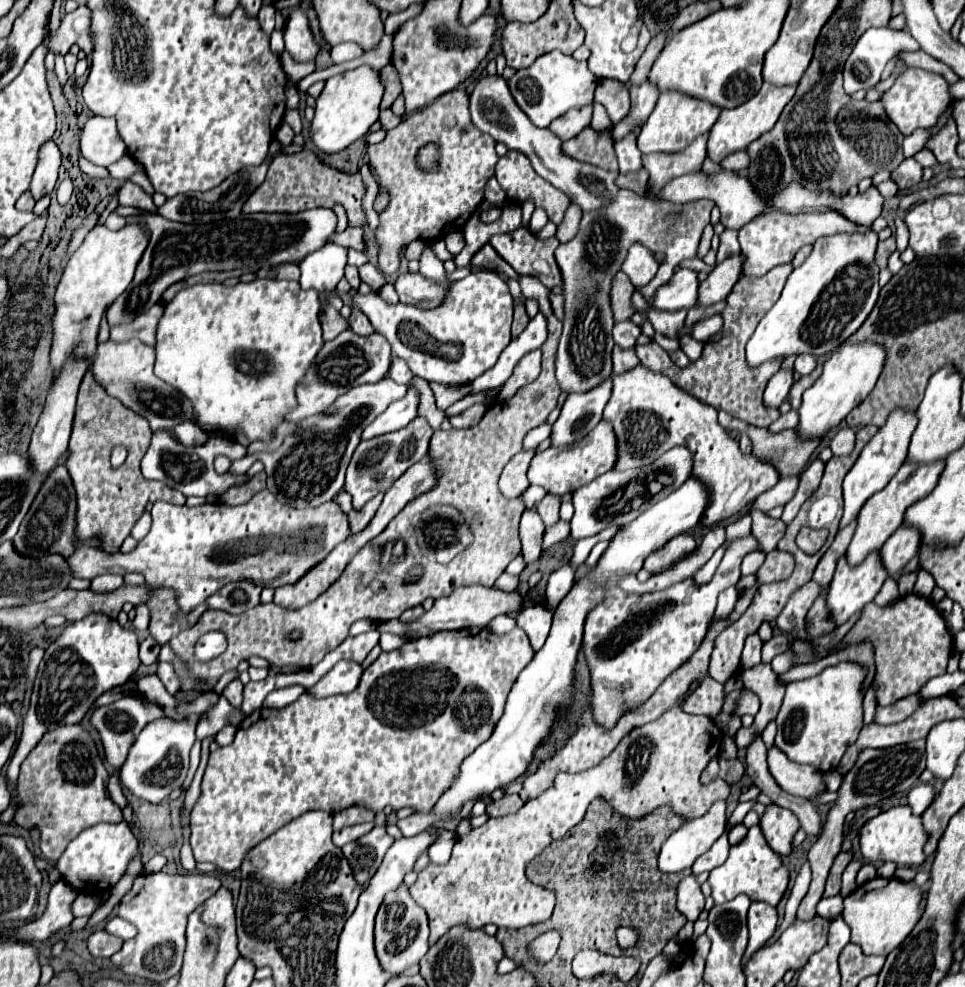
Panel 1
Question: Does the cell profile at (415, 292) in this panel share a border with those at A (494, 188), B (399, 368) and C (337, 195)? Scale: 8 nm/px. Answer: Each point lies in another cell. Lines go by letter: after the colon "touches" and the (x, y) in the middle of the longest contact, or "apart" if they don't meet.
A: apart
B: apart
C: apart

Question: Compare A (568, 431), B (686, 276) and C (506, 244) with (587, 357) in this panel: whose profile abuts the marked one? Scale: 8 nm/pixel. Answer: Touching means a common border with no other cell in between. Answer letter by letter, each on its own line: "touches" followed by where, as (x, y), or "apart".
A: touches (590, 388)
B: touches (659, 287)
C: touches (557, 265)

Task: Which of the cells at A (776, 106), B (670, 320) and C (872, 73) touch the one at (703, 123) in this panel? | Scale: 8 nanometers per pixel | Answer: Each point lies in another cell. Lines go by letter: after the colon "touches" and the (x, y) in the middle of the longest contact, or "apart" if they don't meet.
A: touches (716, 121)
B: apart
C: apart

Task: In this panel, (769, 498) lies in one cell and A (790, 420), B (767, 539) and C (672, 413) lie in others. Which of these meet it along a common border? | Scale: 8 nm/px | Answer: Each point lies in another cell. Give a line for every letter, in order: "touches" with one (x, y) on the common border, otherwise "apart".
A: apart
B: touches (758, 509)
C: touches (766, 491)

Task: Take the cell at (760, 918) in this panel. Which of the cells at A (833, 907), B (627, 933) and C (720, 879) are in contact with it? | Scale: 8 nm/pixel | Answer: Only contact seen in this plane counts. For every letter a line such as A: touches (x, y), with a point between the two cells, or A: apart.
A: apart
B: apart
C: touches (765, 903)

